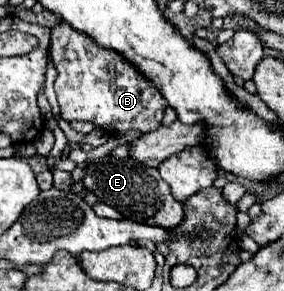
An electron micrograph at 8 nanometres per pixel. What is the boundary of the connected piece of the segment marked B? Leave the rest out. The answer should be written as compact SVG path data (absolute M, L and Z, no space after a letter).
M64 22L52 28L52 64L58 70L54 88L64 120L92 122L98 128L116 134L124 134L128 130L146 134L162 126L162 116L168 104L158 90L120 54L94 46L88 36L72 30Z

